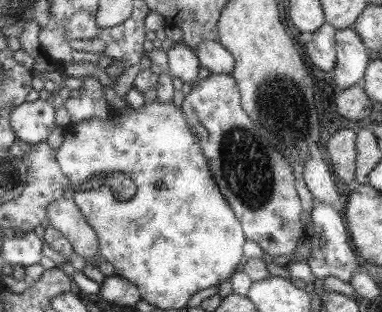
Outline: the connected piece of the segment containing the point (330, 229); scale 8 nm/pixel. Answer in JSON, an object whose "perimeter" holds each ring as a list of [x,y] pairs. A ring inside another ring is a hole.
{"perimeter":[[[313,197],[311,217],[314,234],[310,236],[311,254],[306,260],[312,268],[312,273],[320,280],[335,277],[343,282],[350,282],[358,267],[358,255],[352,249],[353,243],[348,243],[348,239],[351,237],[348,237],[348,229],[346,229],[342,215],[330,203],[324,203]]]}

